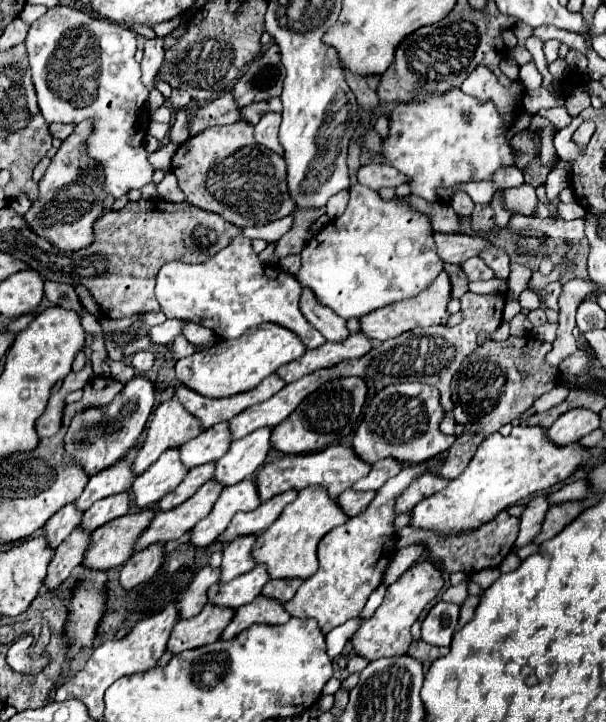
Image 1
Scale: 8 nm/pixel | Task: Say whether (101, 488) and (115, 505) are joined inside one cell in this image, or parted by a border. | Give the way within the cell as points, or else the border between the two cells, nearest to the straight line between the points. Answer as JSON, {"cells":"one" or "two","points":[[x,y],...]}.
{"cells":"two","points":[[83,513],[94,502],[126,491]]}

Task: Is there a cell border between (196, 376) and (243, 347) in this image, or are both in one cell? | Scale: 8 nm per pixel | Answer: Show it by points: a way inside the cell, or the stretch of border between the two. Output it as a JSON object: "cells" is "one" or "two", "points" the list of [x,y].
{"cells":"one","points":[[207,378],[228,368]]}

